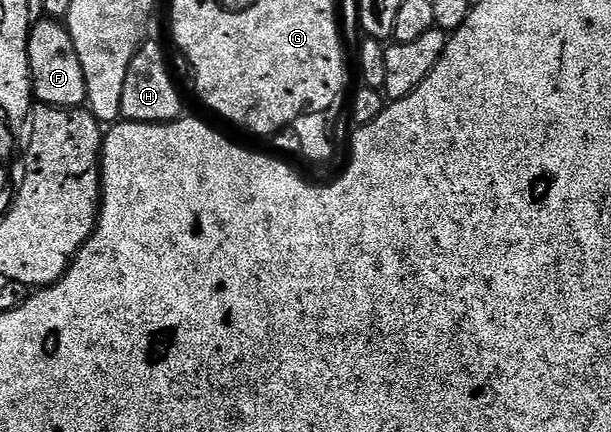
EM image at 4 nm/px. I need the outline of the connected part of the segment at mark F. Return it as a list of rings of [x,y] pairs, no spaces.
[[[42,17],[41,22],[33,21],[28,32],[28,67],[32,73],[32,93],[37,103],[45,106],[61,108],[80,108],[88,101],[86,96],[86,76],[82,72],[82,64],[78,60],[78,52],[74,52],[74,40],[70,40],[70,32],[63,21]]]

